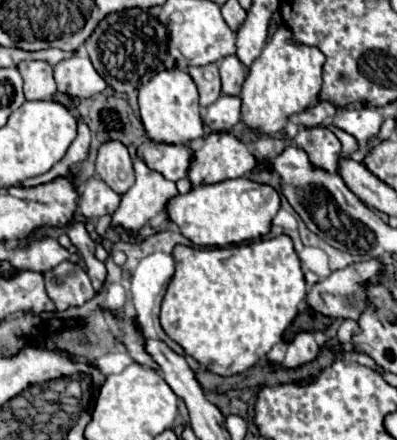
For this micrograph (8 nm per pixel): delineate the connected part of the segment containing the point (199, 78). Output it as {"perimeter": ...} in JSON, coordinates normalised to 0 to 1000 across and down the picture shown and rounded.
{"perimeter":[[[529,143],[529,148],[514,148],[514,152],[474,152],[474,166],[499,198],[504,239],[524,243],[529,234],[539,234],[559,216],[554,170],[549,170],[544,143]]]}

